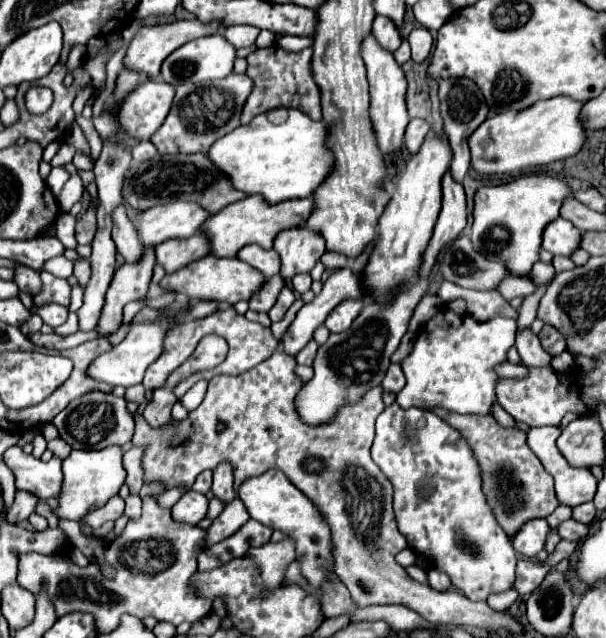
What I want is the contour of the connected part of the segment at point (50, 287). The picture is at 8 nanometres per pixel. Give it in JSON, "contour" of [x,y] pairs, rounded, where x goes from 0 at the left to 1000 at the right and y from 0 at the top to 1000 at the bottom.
{"contour":[[[66,426],[69,436],[69,458],[63,464],[56,464],[56,476],[59,480],[73,480],[73,476],[99,476],[99,480],[112,480],[116,476],[116,445],[106,436],[96,436],[83,426]]]}

